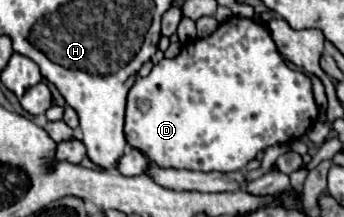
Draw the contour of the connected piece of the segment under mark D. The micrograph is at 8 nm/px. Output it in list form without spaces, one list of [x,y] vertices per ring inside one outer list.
[[[232,16],[228,18],[226,22],[222,22],[218,26],[216,32],[212,32],[210,36],[206,38],[198,38],[194,42],[190,42],[188,46],[182,48],[182,52],[174,58],[164,58],[160,60],[152,72],[146,76],[146,78],[136,78],[134,86],[130,88],[128,92],[128,104],[126,104],[126,126],[124,126],[124,132],[126,132],[126,140],[130,146],[142,150],[156,166],[160,168],[176,168],[176,170],[198,170],[198,172],[234,172],[234,170],[242,170],[246,168],[246,164],[256,158],[256,154],[268,146],[274,146],[274,144],[288,144],[292,140],[296,140],[298,136],[306,134],[306,130],[316,122],[318,118],[318,106],[314,102],[314,96],[312,96],[312,84],[310,84],[310,78],[304,76],[300,70],[292,68],[286,64],[286,60],[280,56],[274,40],[270,38],[268,30],[250,20],[250,18],[242,18],[242,16]]]

